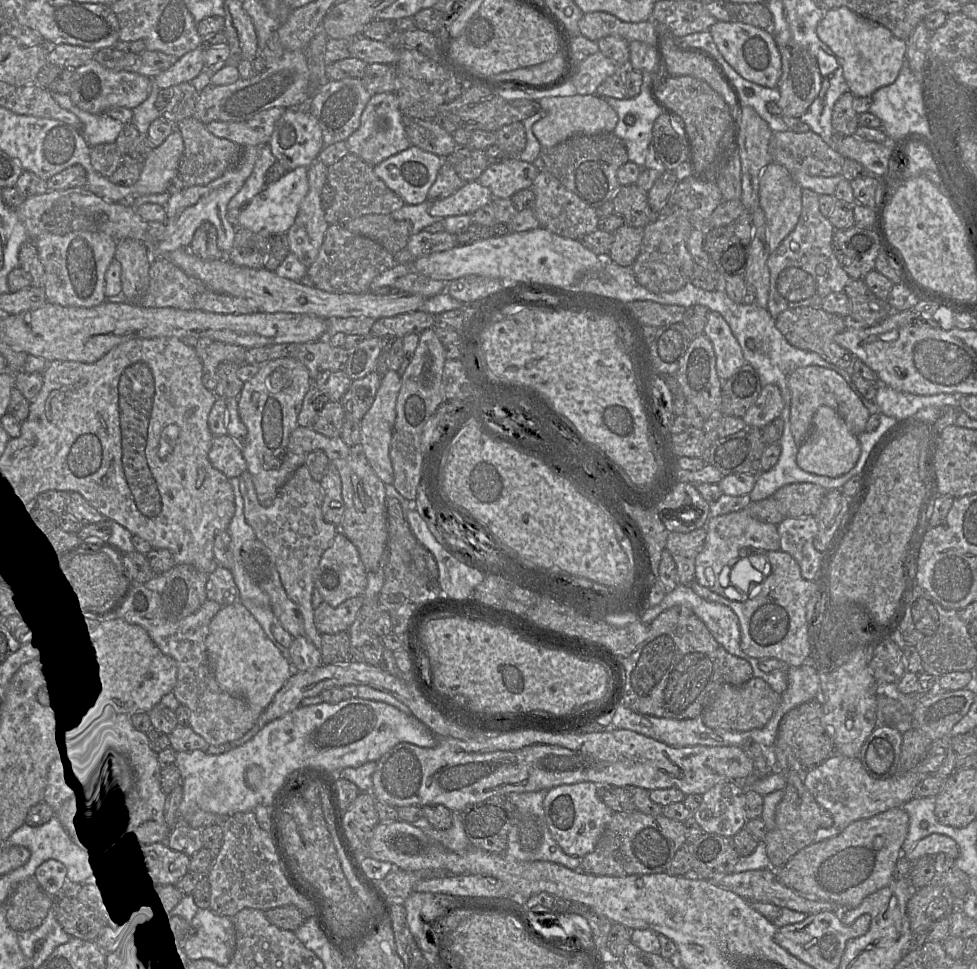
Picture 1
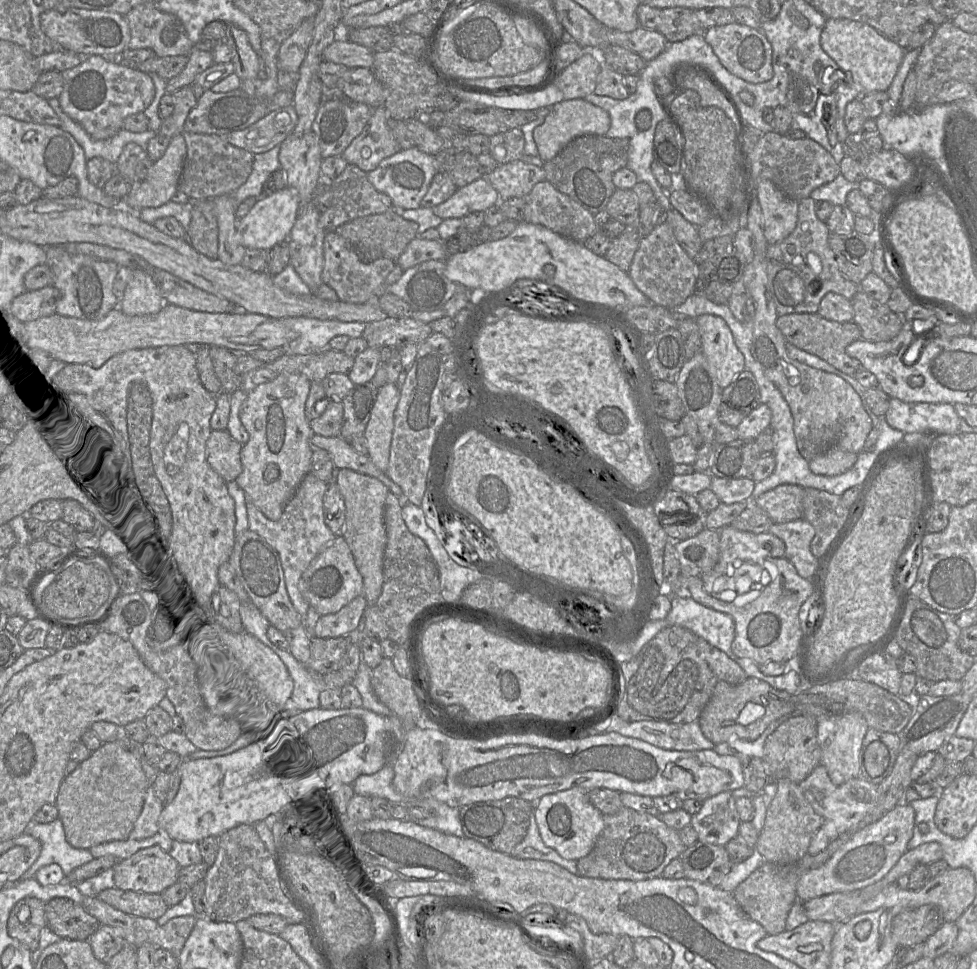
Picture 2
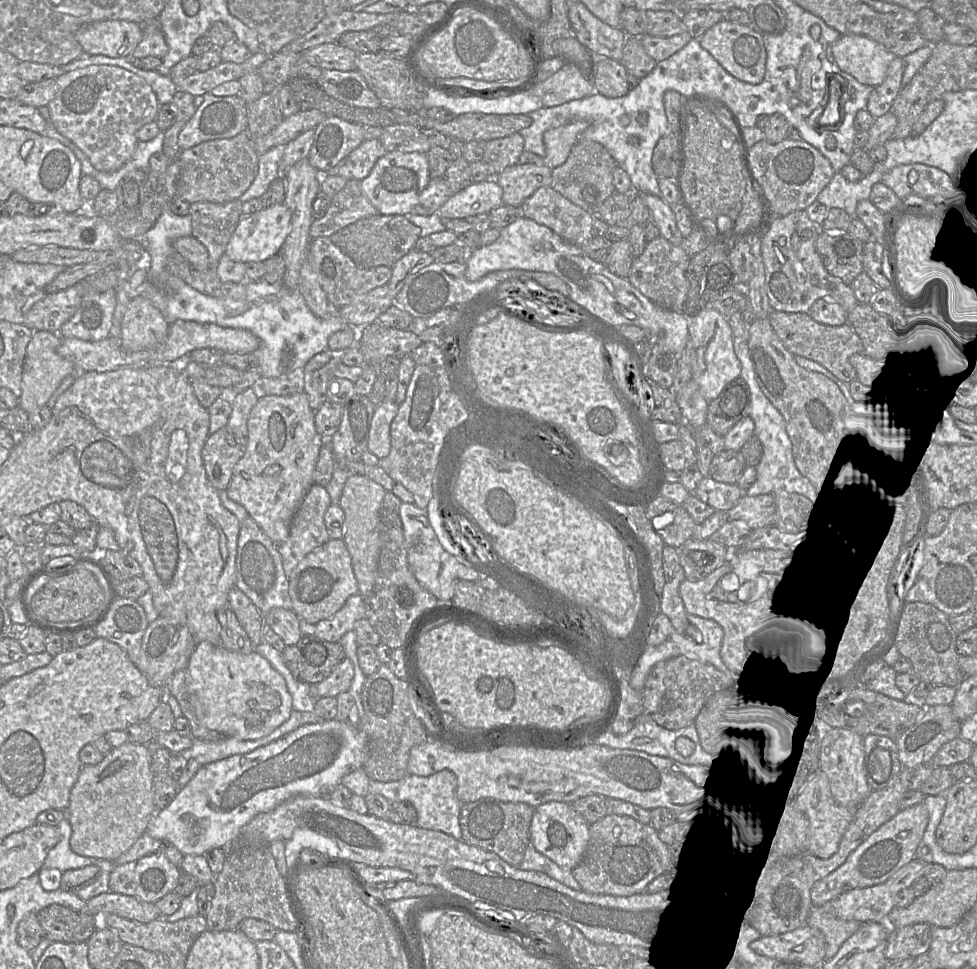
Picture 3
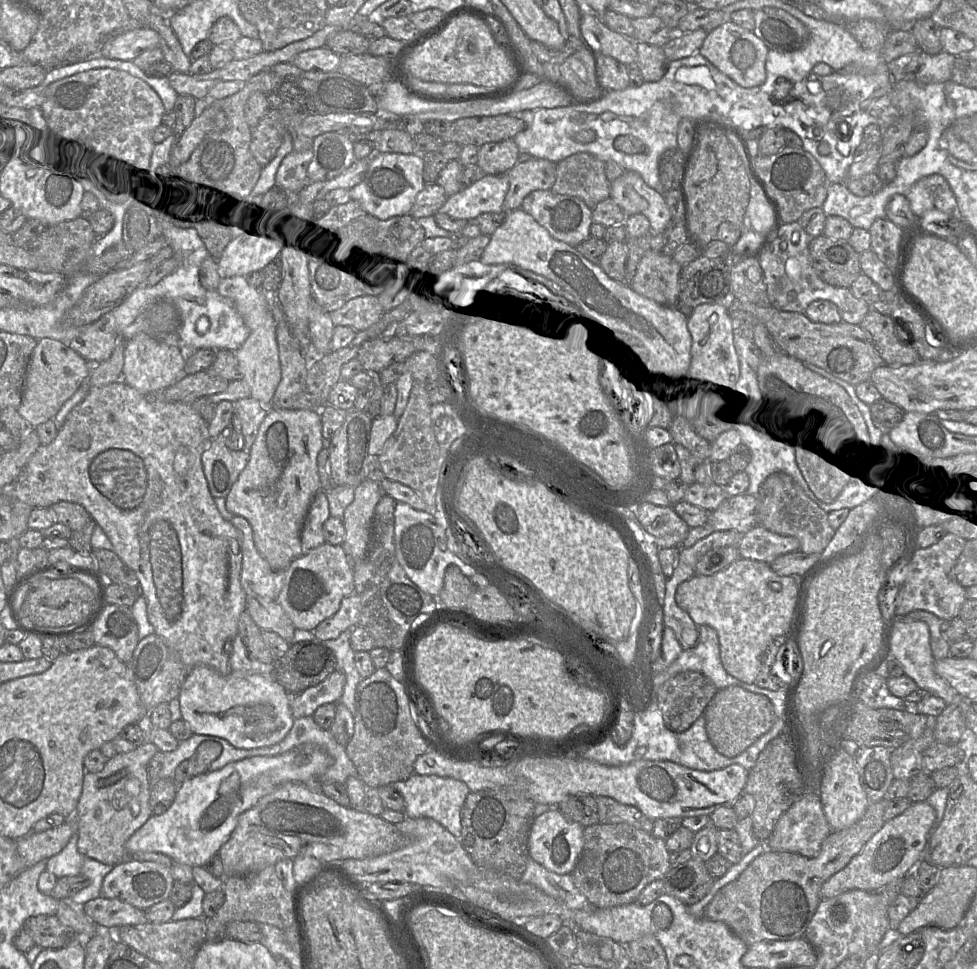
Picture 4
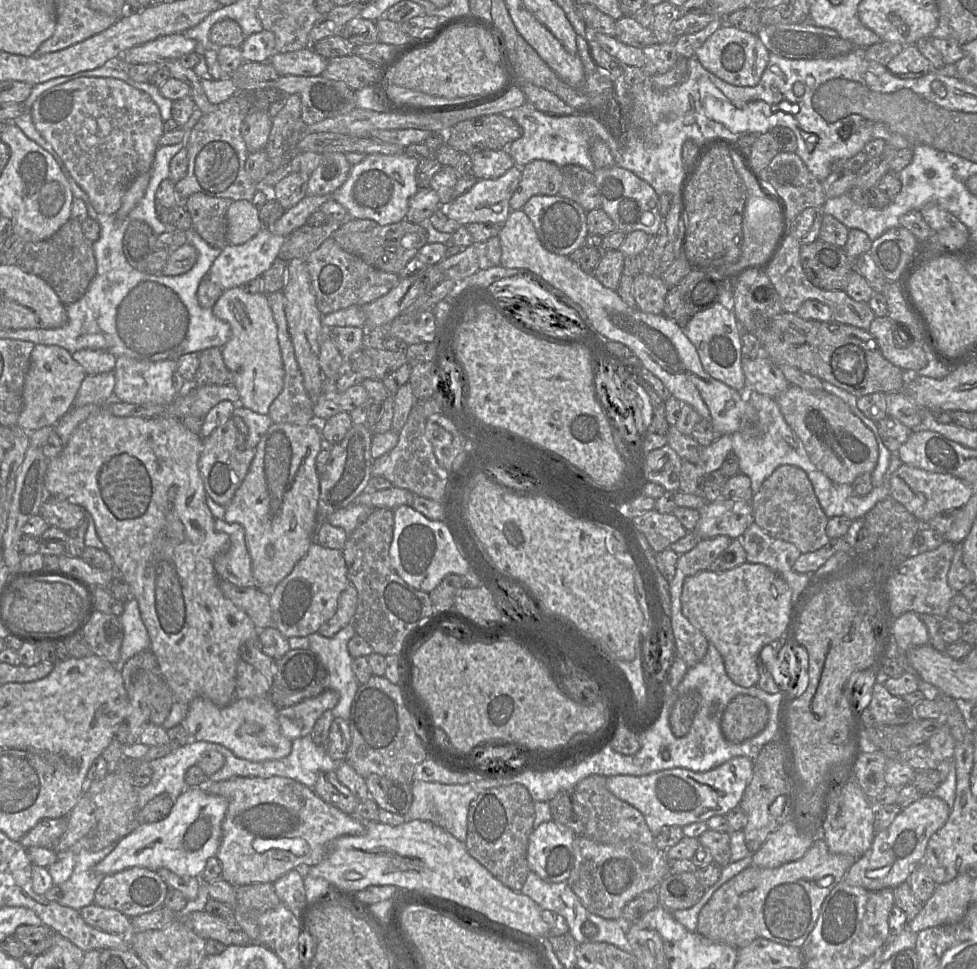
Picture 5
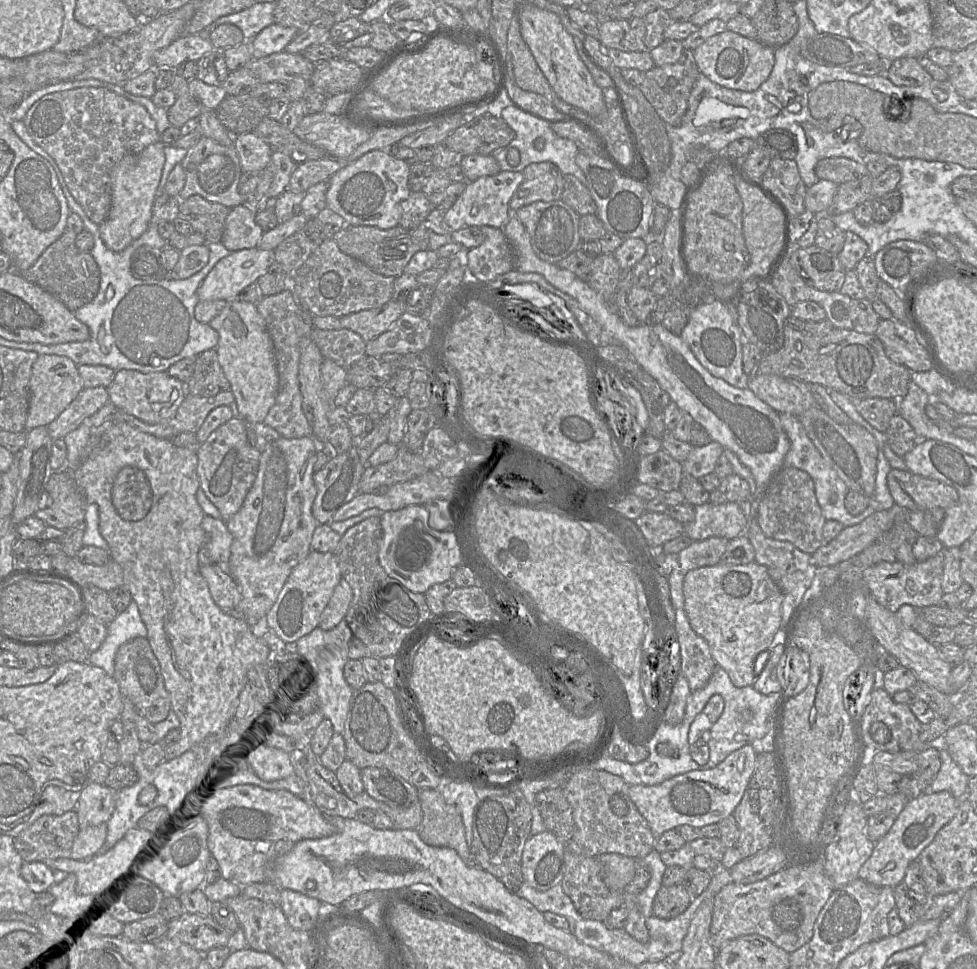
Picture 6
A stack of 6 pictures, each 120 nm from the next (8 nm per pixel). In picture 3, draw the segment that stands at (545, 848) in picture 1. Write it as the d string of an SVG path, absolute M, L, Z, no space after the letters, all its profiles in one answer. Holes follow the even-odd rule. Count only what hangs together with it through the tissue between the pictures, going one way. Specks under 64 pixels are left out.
M531 841L526 848L523 861L518 866L521 870L532 870L545 873L549 877L559 881L573 890L582 890L571 870L563 869L548 857L538 852Z

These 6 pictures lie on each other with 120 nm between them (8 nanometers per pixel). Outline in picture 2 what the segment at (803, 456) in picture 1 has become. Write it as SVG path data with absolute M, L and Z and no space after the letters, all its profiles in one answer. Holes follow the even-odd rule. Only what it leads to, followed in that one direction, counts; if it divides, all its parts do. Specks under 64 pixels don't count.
M837 446L829 447L808 462L810 470L817 475L835 476L848 471L856 462L858 454Z

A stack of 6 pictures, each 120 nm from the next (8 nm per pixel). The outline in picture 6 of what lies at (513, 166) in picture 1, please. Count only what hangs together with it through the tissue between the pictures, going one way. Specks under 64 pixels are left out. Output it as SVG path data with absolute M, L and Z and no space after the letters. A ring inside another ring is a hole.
M532 163L522 173L523 181L509 202L512 211L537 201L550 202L561 199L564 175L555 164Z

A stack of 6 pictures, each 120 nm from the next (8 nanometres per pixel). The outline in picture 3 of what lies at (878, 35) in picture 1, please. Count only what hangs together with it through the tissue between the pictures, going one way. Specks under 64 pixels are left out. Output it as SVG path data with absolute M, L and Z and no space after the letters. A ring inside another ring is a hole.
M841 35L831 45L839 68L863 85L881 85L895 55L890 49L862 35Z

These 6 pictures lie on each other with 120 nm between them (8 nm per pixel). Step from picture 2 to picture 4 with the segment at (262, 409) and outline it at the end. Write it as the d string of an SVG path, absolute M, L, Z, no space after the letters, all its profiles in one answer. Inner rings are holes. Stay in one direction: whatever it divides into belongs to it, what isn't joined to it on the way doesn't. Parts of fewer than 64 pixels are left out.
M269 408L249 452L249 461L226 497L226 508L248 520L255 546L275 571L285 571L302 553L301 531L315 495L322 490L317 456L323 449L321 417L305 409Z

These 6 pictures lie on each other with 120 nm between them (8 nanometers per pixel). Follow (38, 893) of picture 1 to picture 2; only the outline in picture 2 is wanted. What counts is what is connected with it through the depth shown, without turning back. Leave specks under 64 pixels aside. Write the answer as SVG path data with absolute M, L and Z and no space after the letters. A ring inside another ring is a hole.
M26 897L19 900L9 914L9 936L19 940L30 951L38 948L40 931L46 926L45 904L38 898Z

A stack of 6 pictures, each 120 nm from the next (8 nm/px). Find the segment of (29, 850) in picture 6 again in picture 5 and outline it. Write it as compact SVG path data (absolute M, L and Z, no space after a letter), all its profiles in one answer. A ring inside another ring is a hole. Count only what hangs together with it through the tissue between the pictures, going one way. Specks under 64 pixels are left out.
M68 816L44 818L30 829L19 842L25 849L30 847L53 849L54 844L67 830L67 826Z

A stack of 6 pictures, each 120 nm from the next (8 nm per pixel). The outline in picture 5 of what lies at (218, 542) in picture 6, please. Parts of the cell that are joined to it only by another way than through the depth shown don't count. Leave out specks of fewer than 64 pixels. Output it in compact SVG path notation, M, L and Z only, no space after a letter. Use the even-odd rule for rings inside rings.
M215 518L215 529L230 537L230 547L218 554L213 561L219 579L226 580L238 587L257 587L252 574L251 558L245 542L245 531L239 523L227 523Z

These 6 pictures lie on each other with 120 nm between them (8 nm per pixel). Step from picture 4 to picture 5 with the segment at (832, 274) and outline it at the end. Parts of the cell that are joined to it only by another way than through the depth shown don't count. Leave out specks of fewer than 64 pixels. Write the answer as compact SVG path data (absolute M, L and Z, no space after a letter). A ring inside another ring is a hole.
M817 239L800 247L800 261L808 280L816 287L827 291L844 290L855 271L855 260L851 259L843 247Z

